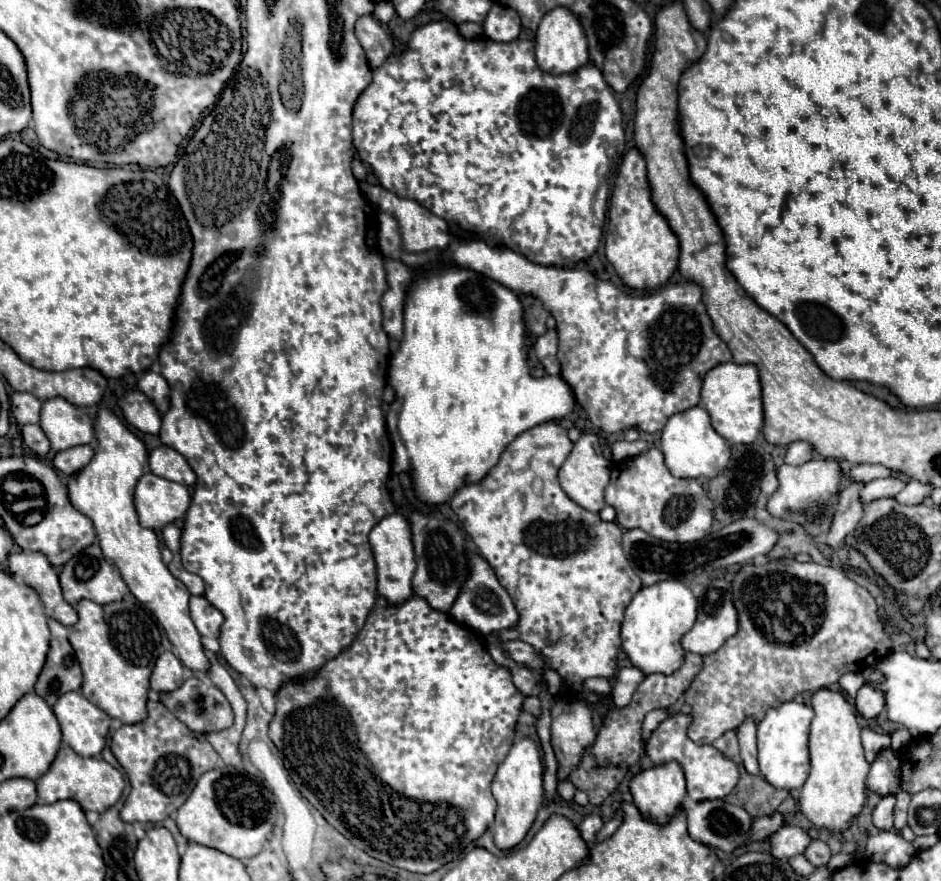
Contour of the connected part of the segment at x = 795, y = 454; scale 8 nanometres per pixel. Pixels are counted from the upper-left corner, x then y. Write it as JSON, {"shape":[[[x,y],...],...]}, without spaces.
{"shape":[[[795,441],[787,447],[787,455],[785,455],[785,463],[789,465],[803,465],[805,461],[811,461],[815,455],[815,447],[811,443],[805,441]]]}

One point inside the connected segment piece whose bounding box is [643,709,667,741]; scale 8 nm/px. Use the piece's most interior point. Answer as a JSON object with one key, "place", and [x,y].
{"place":[653,719]}

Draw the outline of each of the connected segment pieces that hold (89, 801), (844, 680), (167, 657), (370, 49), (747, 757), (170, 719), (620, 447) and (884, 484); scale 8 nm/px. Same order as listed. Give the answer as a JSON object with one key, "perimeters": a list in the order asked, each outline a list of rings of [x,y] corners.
{"perimeters":[[[[65,743],[57,751],[57,757],[51,763],[51,767],[47,769],[47,773],[37,779],[37,793],[39,793],[41,803],[73,799],[85,811],[99,811],[99,813],[103,813],[105,809],[115,805],[117,799],[121,797],[123,789],[125,789],[125,779],[123,779],[121,771],[117,771],[113,765],[109,765],[101,757],[81,757]]],[[[845,673],[845,675],[839,679],[839,685],[841,685],[841,689],[843,689],[849,697],[855,697],[855,693],[859,691],[859,687],[863,685],[863,677],[861,677],[861,673]]],[[[163,651],[153,667],[151,689],[159,693],[175,691],[181,683],[183,683],[183,663],[171,651]]],[[[373,15],[359,17],[359,21],[355,23],[355,35],[357,35],[359,43],[363,45],[371,67],[379,67],[389,57],[393,45],[389,41],[389,35],[373,19]]],[[[747,717],[737,727],[739,747],[741,747],[741,761],[749,773],[759,773],[757,767],[757,723],[753,717]]],[[[149,701],[147,711],[147,719],[133,725],[121,725],[111,737],[111,751],[131,783],[131,793],[121,809],[121,819],[129,823],[161,823],[165,817],[173,817],[191,795],[197,779],[205,771],[211,771],[219,759],[207,737],[187,729],[163,703]]],[[[637,439],[637,441],[633,441],[633,443],[629,443],[629,441],[615,441],[615,443],[611,445],[611,459],[613,459],[613,461],[623,461],[623,459],[627,459],[627,457],[639,455],[639,453],[645,451],[645,449],[647,449],[647,443],[641,441],[641,439]]],[[[887,477],[887,479],[875,479],[871,483],[867,483],[861,491],[861,501],[863,503],[871,503],[875,499],[881,499],[881,497],[895,497],[903,485],[907,485],[907,481],[903,479],[897,479],[897,477]]]]}

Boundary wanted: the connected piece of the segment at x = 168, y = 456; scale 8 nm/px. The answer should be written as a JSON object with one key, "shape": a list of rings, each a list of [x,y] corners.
{"shape":[[[159,445],[149,453],[149,467],[155,475],[175,481],[175,483],[193,485],[197,479],[187,459],[167,445]]]}

